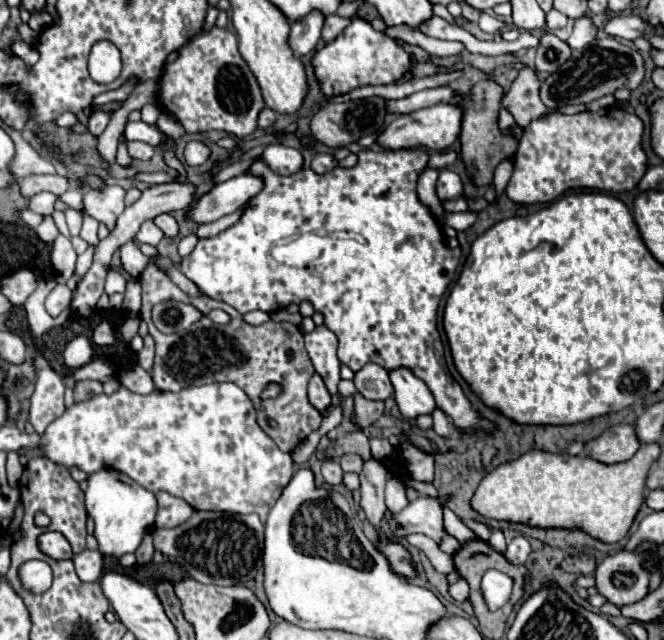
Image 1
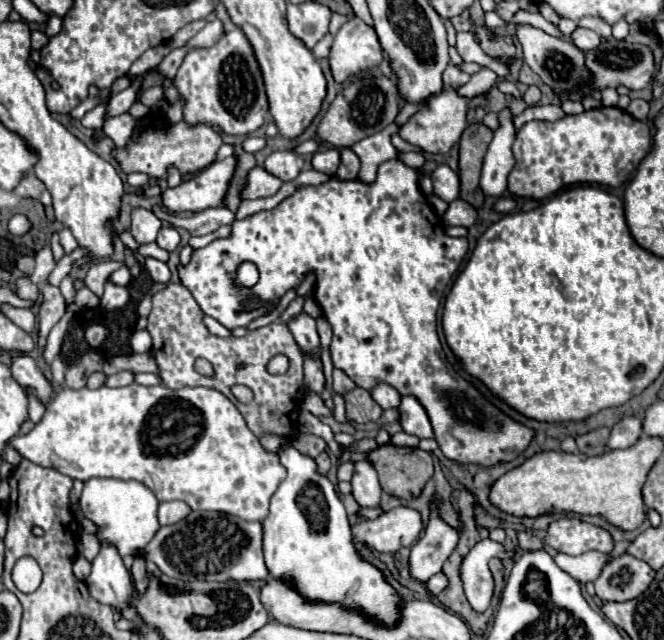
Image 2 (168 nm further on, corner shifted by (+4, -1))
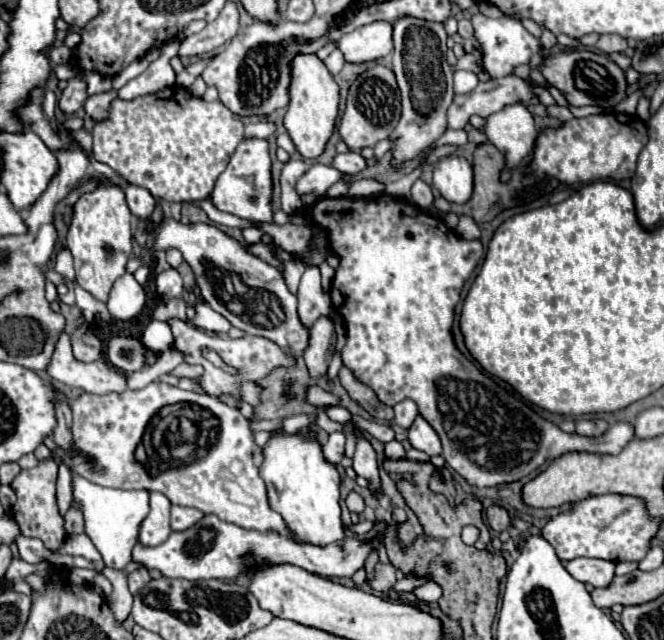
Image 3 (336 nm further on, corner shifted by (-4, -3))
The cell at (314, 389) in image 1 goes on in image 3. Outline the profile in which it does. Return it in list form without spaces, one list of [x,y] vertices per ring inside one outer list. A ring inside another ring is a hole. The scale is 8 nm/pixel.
[[[320,318],[312,328],[310,328],[310,346],[304,350],[304,362],[308,366],[310,378],[318,380],[320,376],[326,374],[328,362],[330,362],[330,352],[334,350],[336,334],[334,334],[334,324],[330,318]]]

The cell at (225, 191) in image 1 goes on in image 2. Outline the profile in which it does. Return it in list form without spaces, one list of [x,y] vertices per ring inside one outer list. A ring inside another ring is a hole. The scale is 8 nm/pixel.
[[[254,168],[248,172],[248,184],[242,194],[242,198],[262,198],[262,196],[274,196],[284,182],[264,168]]]

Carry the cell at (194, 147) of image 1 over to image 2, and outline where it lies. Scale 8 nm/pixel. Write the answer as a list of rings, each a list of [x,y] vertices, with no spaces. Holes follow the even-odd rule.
[[[148,116],[148,136],[140,136],[136,140],[128,140],[120,150],[120,166],[124,174],[144,172],[150,178],[166,180],[168,168],[174,166],[180,174],[200,172],[208,168],[216,160],[216,152],[222,146],[222,136],[210,124],[186,124],[184,120],[172,124],[166,118]]]

